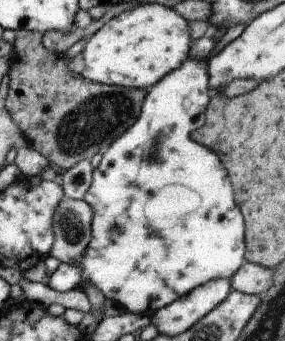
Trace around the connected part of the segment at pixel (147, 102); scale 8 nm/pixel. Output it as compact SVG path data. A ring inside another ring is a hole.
M188 55L174 70L171 70L155 85L147 89L135 123L108 145L108 148L102 153L99 164L92 170L89 187L82 197L82 200L92 207L93 214L90 241L87 244L83 257L76 266L60 263L57 269L48 274L44 279L46 287L54 291L80 290L80 285L87 280L95 284L95 287L100 289L101 293L104 293L105 299L111 299L111 301L127 312L144 314L150 317L157 310L169 305L172 301L188 294L192 289L204 283L211 282L212 280L230 281L233 274L245 263L243 259L243 255L245 255L245 247L243 247L243 219L241 219L241 213L239 213L237 205L233 203L233 193L231 193L231 185L229 185L227 173L225 173L225 169L221 167L221 163L217 161L217 157L209 149L205 149L205 146L197 144L189 136L191 131L204 124L204 111L211 95L208 87L206 66L205 58L196 59Z

